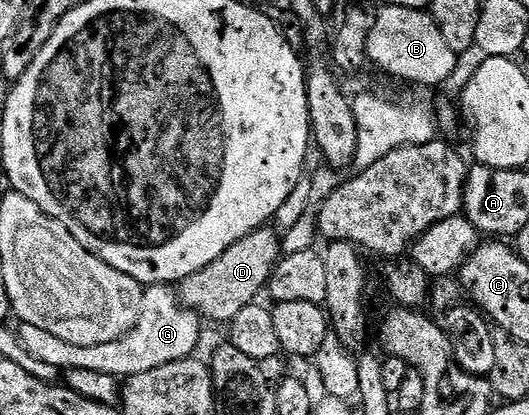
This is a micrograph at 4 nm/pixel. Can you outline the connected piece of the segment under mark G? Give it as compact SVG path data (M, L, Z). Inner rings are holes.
M170 285L149 286L143 291L143 312L139 323L128 334L109 344L78 346L53 336L51 330L37 328L34 321L27 320L17 333L23 346L37 360L54 362L63 372L69 370L88 370L89 372L109 372L109 376L126 380L141 372L161 368L161 364L173 364L173 360L190 358L199 346L200 315L183 305L180 295L175 294Z

